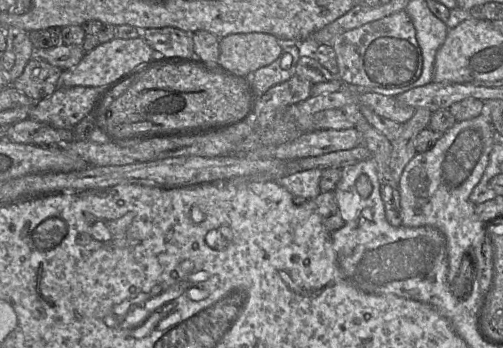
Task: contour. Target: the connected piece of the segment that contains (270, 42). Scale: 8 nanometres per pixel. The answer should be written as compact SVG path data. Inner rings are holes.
M266 33L232 34L220 39L220 68L245 79L279 58L281 41Z

